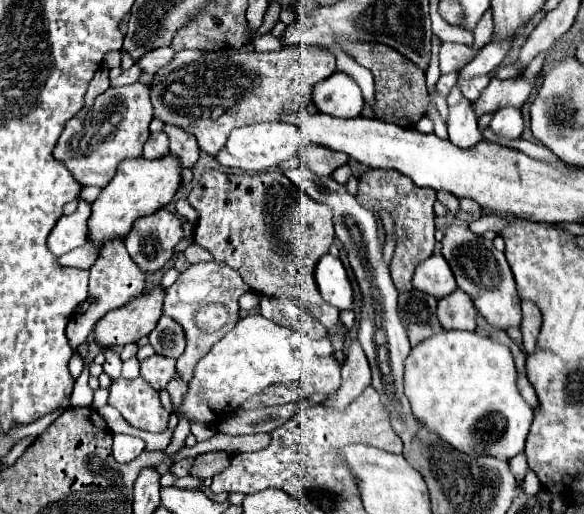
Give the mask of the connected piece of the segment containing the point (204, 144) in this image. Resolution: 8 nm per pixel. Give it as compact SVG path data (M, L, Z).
M291 45L273 53L225 51L159 79L151 85L151 101L157 119L195 135L199 149L211 155L225 145L233 129L261 121L279 121L281 113L303 109L311 101L315 83L335 71L335 55L323 47Z

